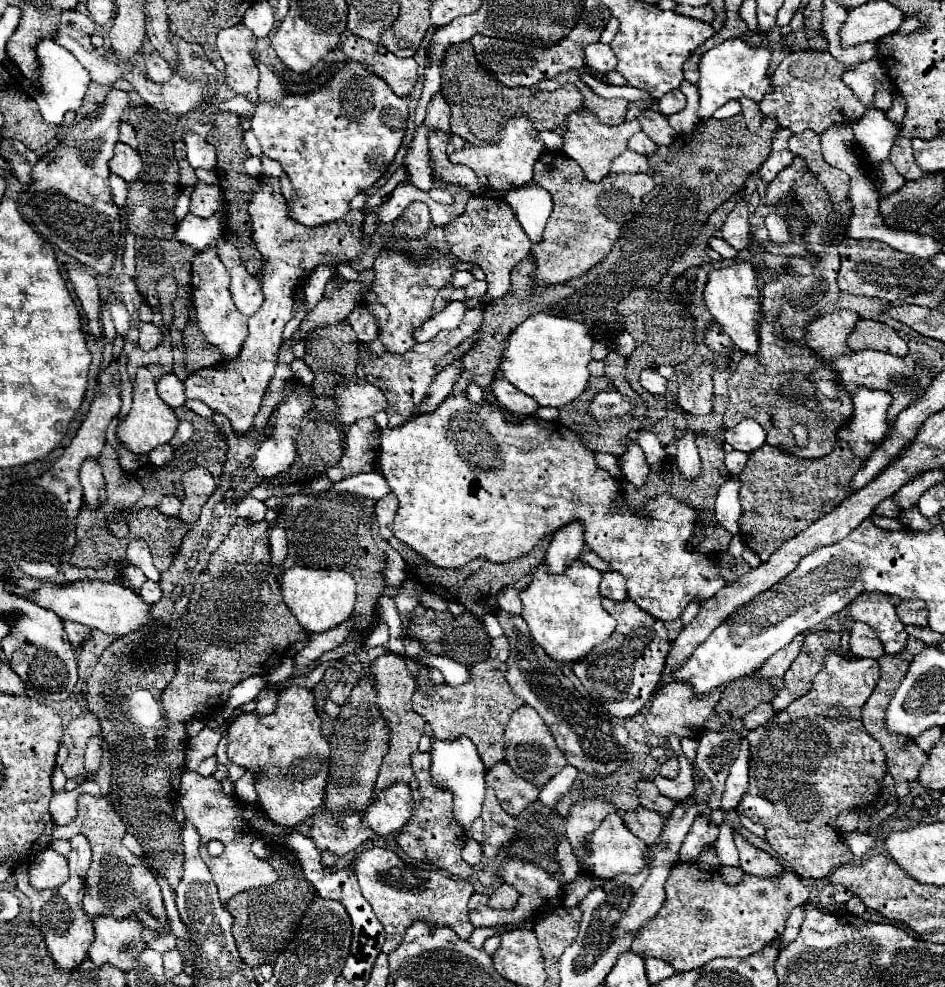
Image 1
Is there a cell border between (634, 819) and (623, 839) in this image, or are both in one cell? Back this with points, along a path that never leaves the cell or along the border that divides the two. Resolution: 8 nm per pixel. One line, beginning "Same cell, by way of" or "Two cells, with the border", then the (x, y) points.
Two cells, with the border (620, 813), (621, 818), (625, 823), (625, 826), (635, 836), (637, 836), (638, 839), (643, 840), (643, 842), (645, 842), (645, 844), (648, 845)

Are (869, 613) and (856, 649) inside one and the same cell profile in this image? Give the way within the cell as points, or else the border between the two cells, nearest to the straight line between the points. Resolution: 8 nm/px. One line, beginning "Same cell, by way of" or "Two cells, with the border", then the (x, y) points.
Two cells, with the border (851, 620), (857, 622), (864, 622), (865, 624), (868, 624), (875, 631), (877, 638), (881, 641), (882, 647), (885, 649), (885, 653)

